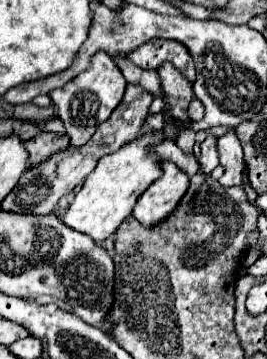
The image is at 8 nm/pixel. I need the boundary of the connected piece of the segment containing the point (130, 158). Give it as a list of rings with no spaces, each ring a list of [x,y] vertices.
[[[157,131],[155,135],[143,133],[135,141],[123,145],[119,151],[103,155],[99,159],[97,167],[93,169],[93,173],[89,173],[89,177],[85,179],[81,191],[75,195],[73,203],[69,205],[69,209],[61,217],[61,221],[73,231],[89,235],[95,243],[101,243],[109,235],[113,235],[117,231],[117,227],[133,213],[137,197],[157,177],[161,177],[161,167],[157,163],[159,157],[157,155],[147,155],[147,147],[153,145],[153,143],[159,143],[163,139],[165,137],[161,135],[161,131]]]

